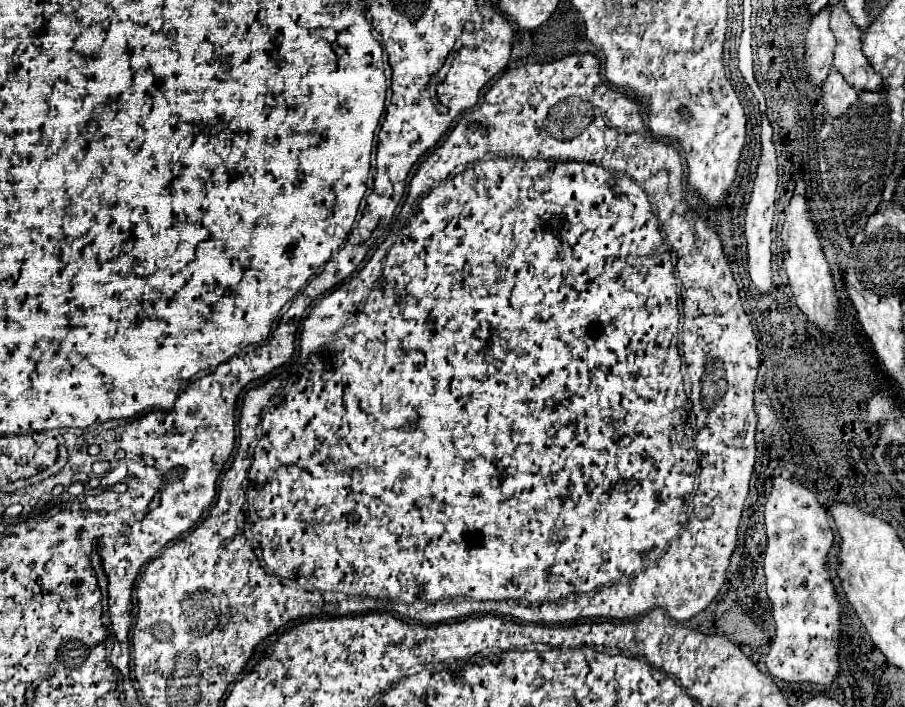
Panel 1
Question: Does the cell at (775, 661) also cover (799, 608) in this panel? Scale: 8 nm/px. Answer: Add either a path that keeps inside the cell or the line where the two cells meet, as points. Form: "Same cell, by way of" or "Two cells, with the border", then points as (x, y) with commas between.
Same cell, by way of (783, 633)

